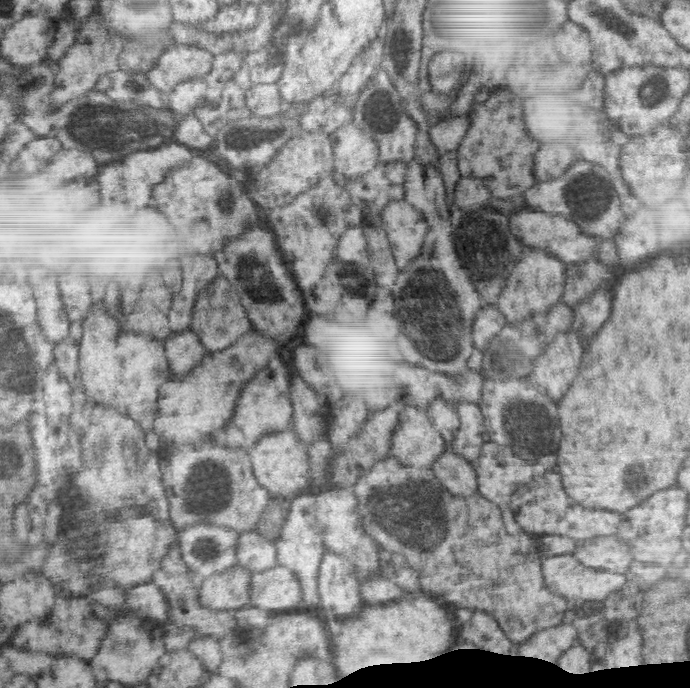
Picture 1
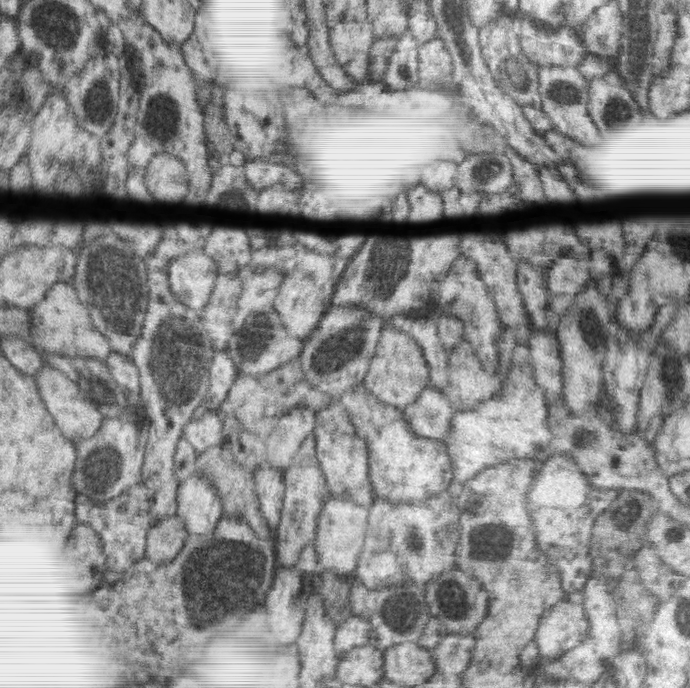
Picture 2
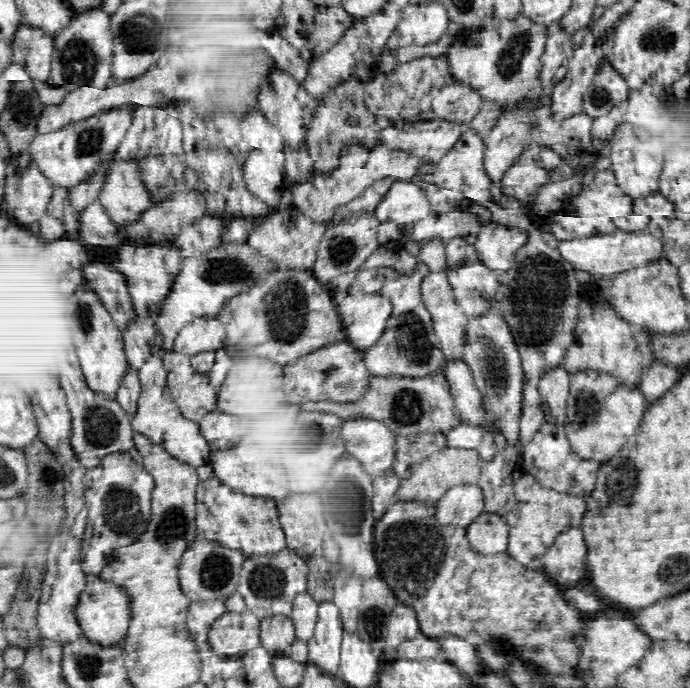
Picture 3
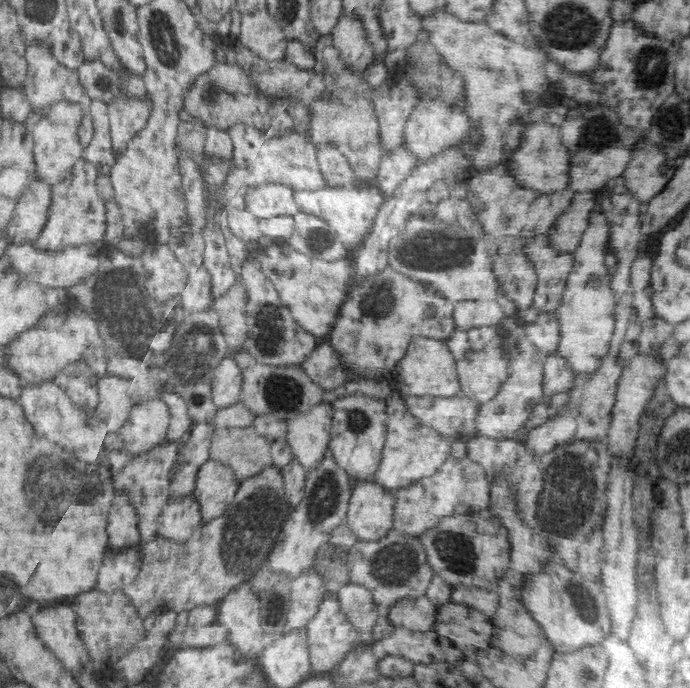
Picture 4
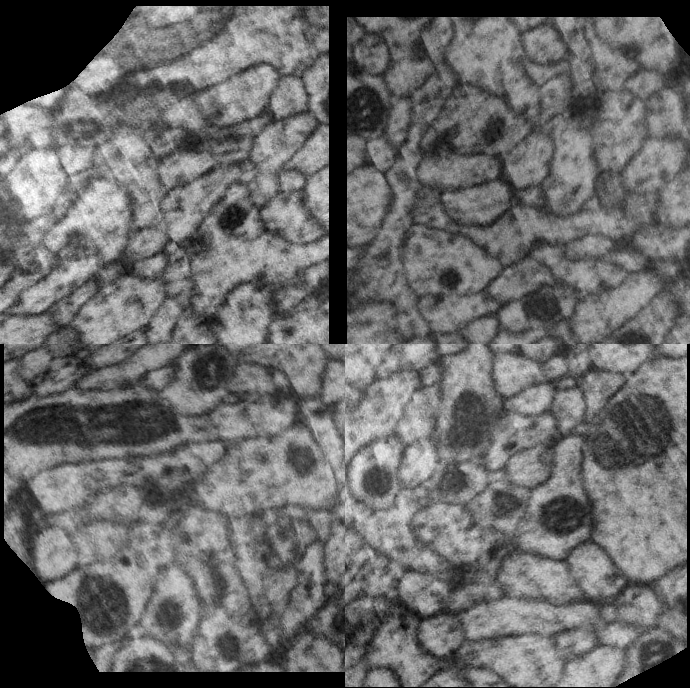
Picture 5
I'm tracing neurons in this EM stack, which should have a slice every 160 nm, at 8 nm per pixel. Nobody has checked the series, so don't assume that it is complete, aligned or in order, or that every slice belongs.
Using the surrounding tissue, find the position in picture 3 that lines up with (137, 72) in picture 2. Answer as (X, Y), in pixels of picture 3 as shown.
(572, 60)

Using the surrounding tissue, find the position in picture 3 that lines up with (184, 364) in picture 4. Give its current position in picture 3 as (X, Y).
(510, 384)

